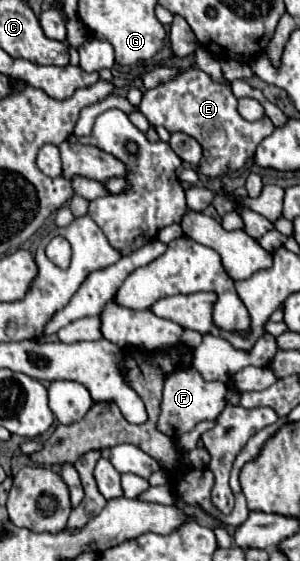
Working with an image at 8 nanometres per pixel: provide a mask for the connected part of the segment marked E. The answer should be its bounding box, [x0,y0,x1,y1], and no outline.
[73,68,273,176]

